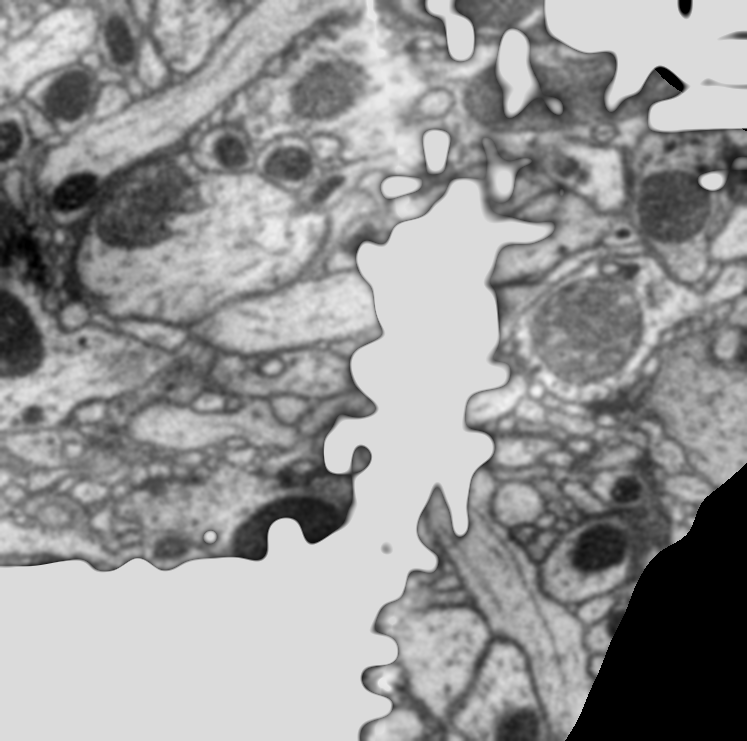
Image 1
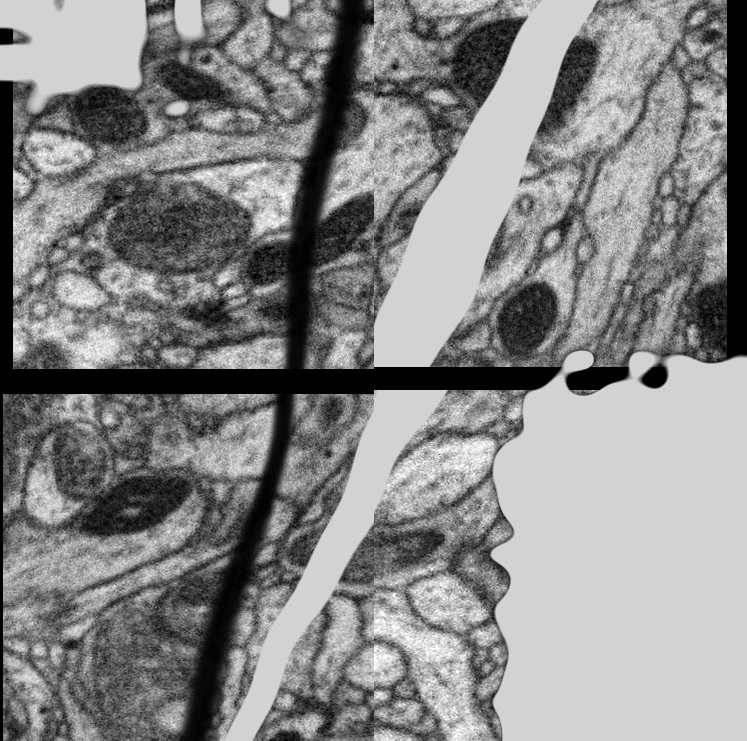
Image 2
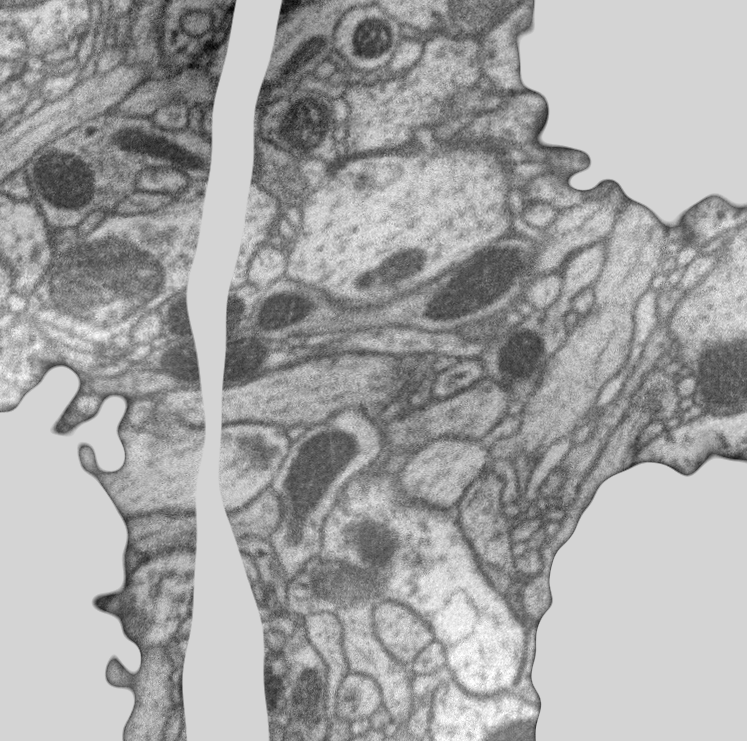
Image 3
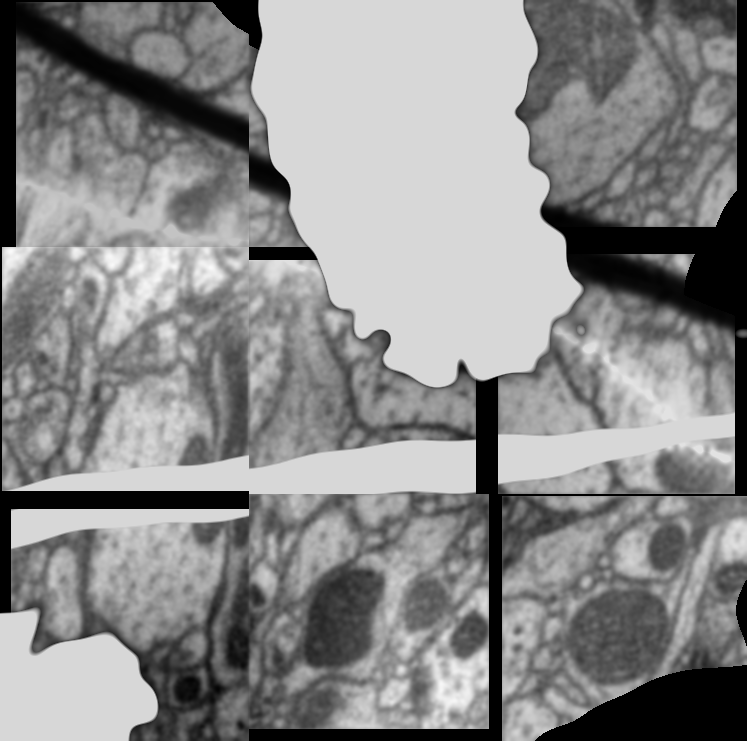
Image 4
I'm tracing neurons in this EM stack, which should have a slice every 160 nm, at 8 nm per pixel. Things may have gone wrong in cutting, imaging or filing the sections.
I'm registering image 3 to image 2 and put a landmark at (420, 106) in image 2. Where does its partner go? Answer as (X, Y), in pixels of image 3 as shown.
(480, 177)

